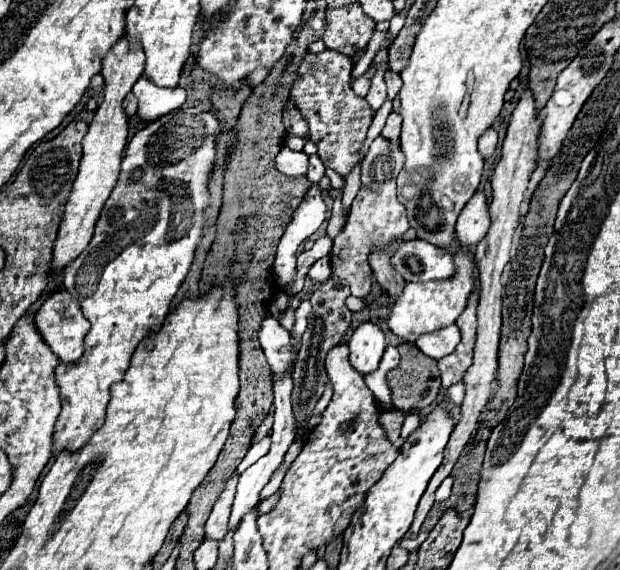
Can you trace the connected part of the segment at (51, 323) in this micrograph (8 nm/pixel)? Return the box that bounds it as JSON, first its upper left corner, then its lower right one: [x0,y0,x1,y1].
[36,288,90,362]

